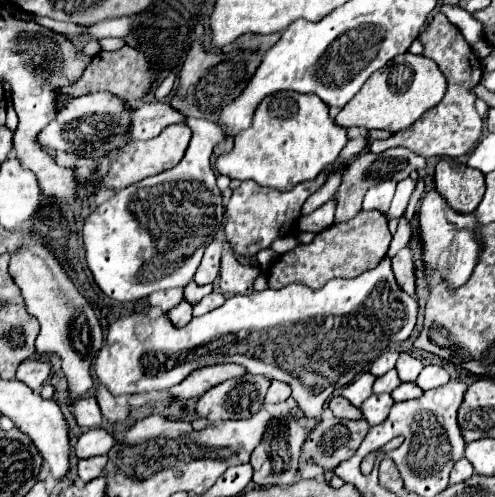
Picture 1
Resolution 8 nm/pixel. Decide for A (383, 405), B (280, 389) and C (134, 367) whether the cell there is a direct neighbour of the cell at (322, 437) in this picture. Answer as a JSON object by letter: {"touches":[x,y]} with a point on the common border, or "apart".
{"A":{"touches":[367,422]},"B":"apart","C":{"touches":[320,417]}}

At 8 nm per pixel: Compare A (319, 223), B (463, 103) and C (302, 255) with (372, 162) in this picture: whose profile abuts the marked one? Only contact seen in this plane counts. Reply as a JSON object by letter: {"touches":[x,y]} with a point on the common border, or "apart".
{"A":{"touches":[334,209]},"B":{"touches":[401,147]},"C":{"touches":[348,219]}}

